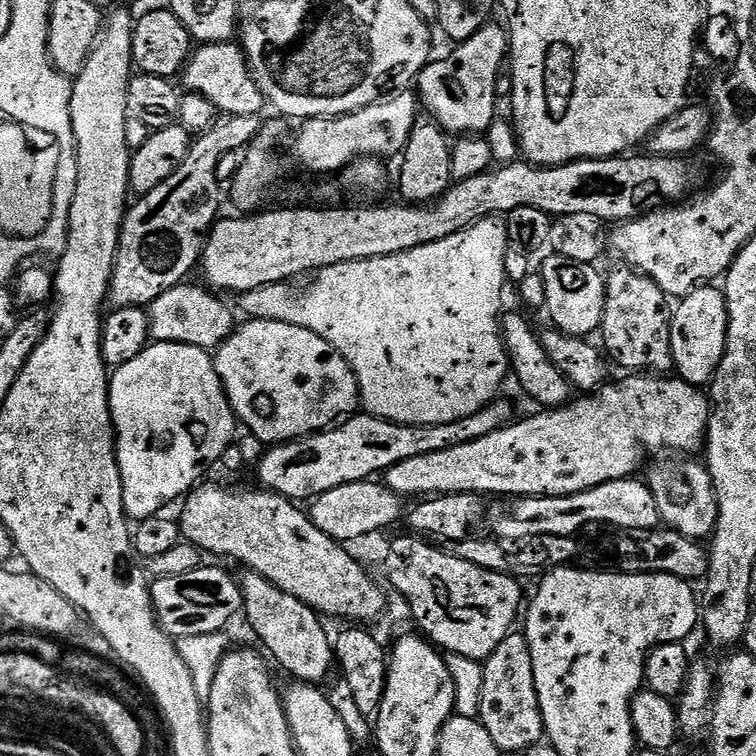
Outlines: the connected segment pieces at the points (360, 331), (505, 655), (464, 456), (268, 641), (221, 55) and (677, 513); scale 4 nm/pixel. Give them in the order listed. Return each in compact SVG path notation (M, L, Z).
M485 218L477 224L463 228L461 232L450 234L450 238L442 238L438 242L430 242L418 246L414 250L406 250L402 254L390 254L382 258L366 258L354 262L342 262L338 266L326 266L315 273L313 284L305 286L301 292L295 292L287 283L270 284L266 289L268 300L256 300L260 298L244 298L240 304L243 314L249 320L281 320L294 326L302 326L318 338L326 338L334 350L346 358L346 362L354 370L356 381L360 387L360 404L363 411L370 416L377 416L383 420L389 420L395 424L449 424L455 420L461 420L467 416L473 416L478 409L497 399L500 383L510 372L508 350L504 346L504 334L502 331L502 313L504 305L504 263L506 262L506 250L510 243L507 227L499 224L499 219Z
M513 630L508 633L502 642L498 642L498 650L490 654L483 661L484 673L480 676L480 713L478 719L480 725L490 734L494 746L498 746L501 753L524 752L527 748L535 746L539 740L545 739L544 719L538 702L538 690L534 686L534 658L530 658L530 646L523 631Z
M628 374L625 377L617 384L608 382L591 394L581 395L581 400L576 398L561 407L540 410L529 420L517 419L494 434L486 434L486 438L478 438L450 450L438 450L438 454L406 458L406 462L398 462L388 469L388 488L402 498L431 498L449 492L489 492L492 496L500 496L496 498L569 496L597 488L611 480L635 477L644 460L644 452L640 448L649 448L652 452L673 448L676 454L696 454L699 448L701 451L705 447L710 400L699 387L668 374Z
M245 571L243 575L238 580L244 594L242 616L248 619L249 626L264 643L263 651L272 652L271 659L276 659L292 675L293 681L323 685L332 668L334 672L334 640L324 629L325 621L310 606L286 594L256 572Z
M239 43L200 44L184 66L183 80L183 87L187 91L202 94L215 105L217 113L229 116L260 116L263 108L266 108L264 94L252 77L248 59Z
M696 458L672 459L676 460L658 461L646 475L650 494L654 494L654 502L658 502L660 519L671 531L691 540L707 541L718 522L718 502L708 465L701 461L699 464Z

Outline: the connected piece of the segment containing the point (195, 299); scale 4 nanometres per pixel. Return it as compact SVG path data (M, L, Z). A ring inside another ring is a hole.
M181 282L163 294L148 308L148 321L152 331L151 339L161 344L185 344L215 350L220 343L231 336L238 320L223 304L219 295L213 294L207 287Z

